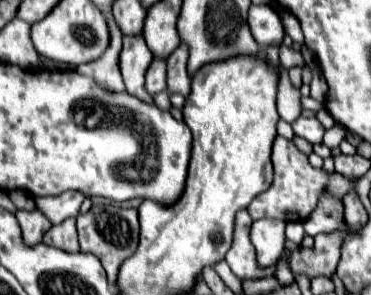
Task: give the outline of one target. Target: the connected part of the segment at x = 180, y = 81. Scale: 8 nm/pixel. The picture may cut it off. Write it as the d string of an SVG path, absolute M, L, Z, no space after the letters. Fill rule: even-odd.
M180 45L170 57L168 57L168 93L182 93L184 97L190 93L190 77L186 71L186 59L188 49L186 45Z

